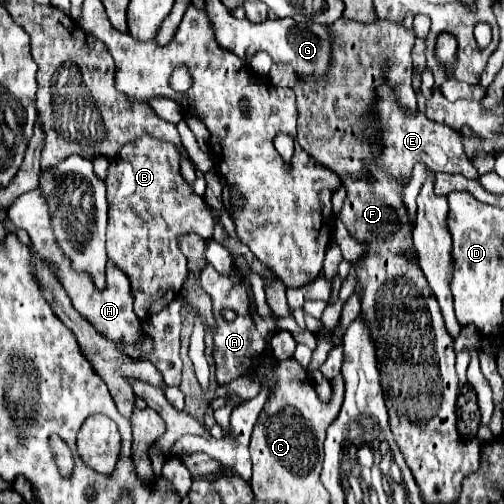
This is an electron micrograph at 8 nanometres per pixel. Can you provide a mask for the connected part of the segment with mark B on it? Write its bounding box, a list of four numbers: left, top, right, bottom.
[106,138,214,320]

